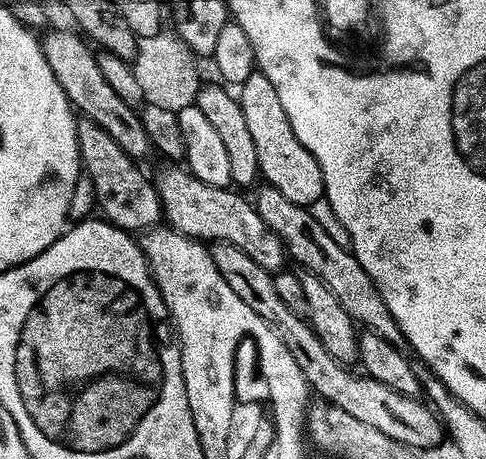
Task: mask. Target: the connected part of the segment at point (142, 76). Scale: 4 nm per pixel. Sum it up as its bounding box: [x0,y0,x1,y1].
[132,30,201,113]

